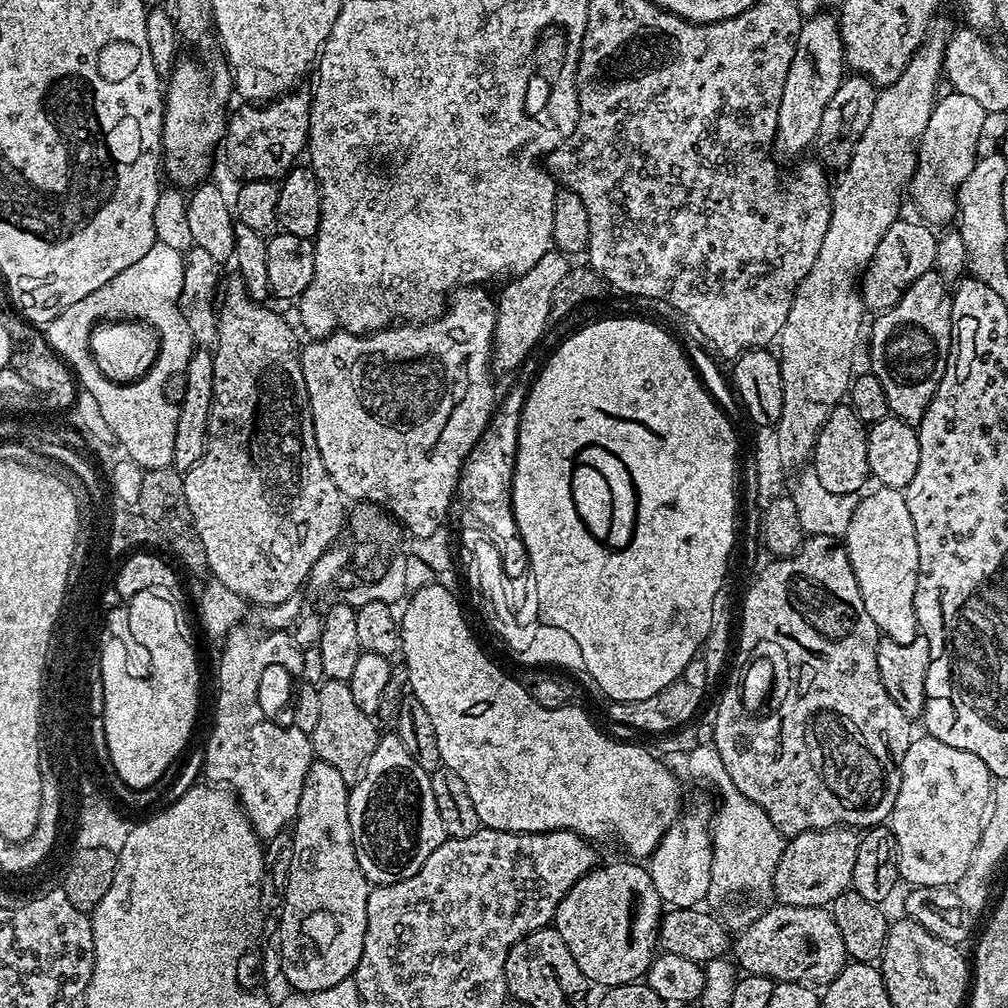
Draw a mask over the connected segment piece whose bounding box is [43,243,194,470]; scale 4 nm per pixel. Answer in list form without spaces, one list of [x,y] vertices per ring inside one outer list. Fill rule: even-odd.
[[[160,243],[150,246],[134,266],[126,266],[122,274],[114,274],[106,286],[98,286],[94,294],[86,294],[82,302],[74,302],[58,318],[43,329],[48,344],[72,369],[79,387],[94,394],[106,423],[115,436],[115,443],[124,447],[123,455],[143,470],[171,468],[174,458],[174,430],[179,407],[164,397],[164,387],[171,376],[179,377],[194,351],[194,331],[180,307],[184,257],[173,247]],[[103,317],[144,318],[151,322],[163,337],[163,353],[154,371],[133,387],[115,387],[96,372],[87,349],[88,328]]]

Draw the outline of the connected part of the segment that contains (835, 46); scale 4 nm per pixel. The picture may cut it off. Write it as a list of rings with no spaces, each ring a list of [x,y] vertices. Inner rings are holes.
[[[828,10],[807,17],[800,25],[794,58],[786,74],[786,86],[782,86],[782,102],[778,102],[774,148],[779,155],[781,152],[784,156],[796,156],[815,141],[818,122],[822,122],[822,110],[826,110],[826,102],[834,98],[834,90],[838,90],[845,75],[839,19]]]

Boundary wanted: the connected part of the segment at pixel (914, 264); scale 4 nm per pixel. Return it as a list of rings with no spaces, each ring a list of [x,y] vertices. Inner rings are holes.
[[[901,218],[895,220],[882,234],[878,250],[874,250],[872,261],[862,273],[862,295],[865,309],[879,314],[890,310],[900,301],[902,294],[922,278],[922,274],[933,271],[937,233],[927,223]]]

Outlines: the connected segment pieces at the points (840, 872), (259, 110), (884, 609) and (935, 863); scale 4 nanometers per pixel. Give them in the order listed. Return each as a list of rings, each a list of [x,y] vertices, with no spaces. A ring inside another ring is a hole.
[[[843,826],[839,828],[819,828],[791,837],[785,843],[782,858],[772,875],[771,891],[776,892],[777,897],[775,899],[781,904],[806,906],[807,908],[823,908],[831,905],[832,900],[838,898],[838,894],[851,889],[854,862],[858,858],[859,845],[860,836],[857,829]]]
[[[293,90],[259,106],[240,106],[227,117],[222,153],[228,168],[240,182],[279,181],[292,171],[305,151],[310,130],[312,98],[306,91]],[[296,160],[296,161],[295,161]]]
[[[883,486],[873,489],[869,496],[859,497],[854,518],[850,518],[850,526],[846,533],[850,566],[854,570],[854,578],[858,578],[858,590],[862,594],[862,602],[866,602],[866,611],[870,613],[870,618],[874,618],[880,633],[894,642],[914,642],[914,638],[920,632],[920,624],[916,621],[914,610],[914,590],[920,569],[914,518],[910,518],[910,510],[906,507],[906,498],[901,489]]]
[[[924,734],[921,737],[921,740],[920,737],[913,739],[906,750],[906,758],[902,758],[898,798],[892,807],[890,827],[898,846],[901,881],[913,888],[946,888],[959,885],[959,880],[969,875],[974,850],[978,846],[978,838],[984,829],[984,817],[992,799],[994,777],[982,758],[974,758],[974,754],[957,750],[955,746],[946,746],[946,742],[938,742],[938,738],[933,736]]]

